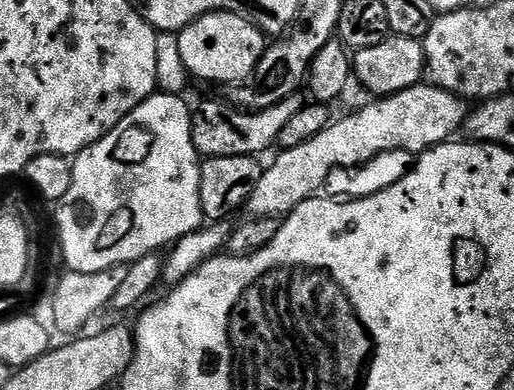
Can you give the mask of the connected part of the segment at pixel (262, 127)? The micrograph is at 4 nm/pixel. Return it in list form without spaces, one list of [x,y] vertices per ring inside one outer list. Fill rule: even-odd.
[[[298,93],[290,94],[285,100],[273,104],[264,110],[241,110],[226,101],[203,102],[191,110],[191,135],[195,150],[204,159],[217,156],[259,156],[262,150],[274,147],[281,136],[281,128],[286,121],[297,116],[297,112],[305,105]]]

